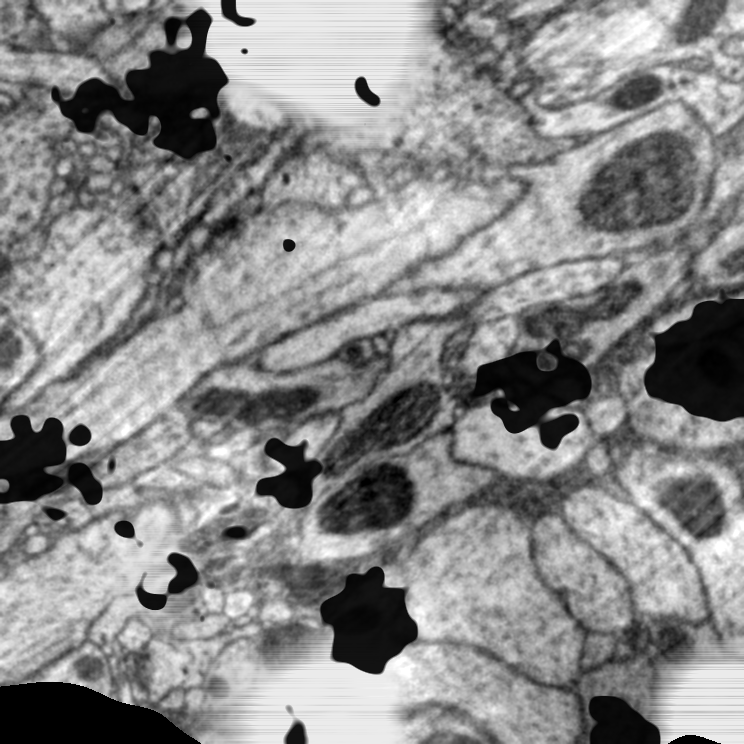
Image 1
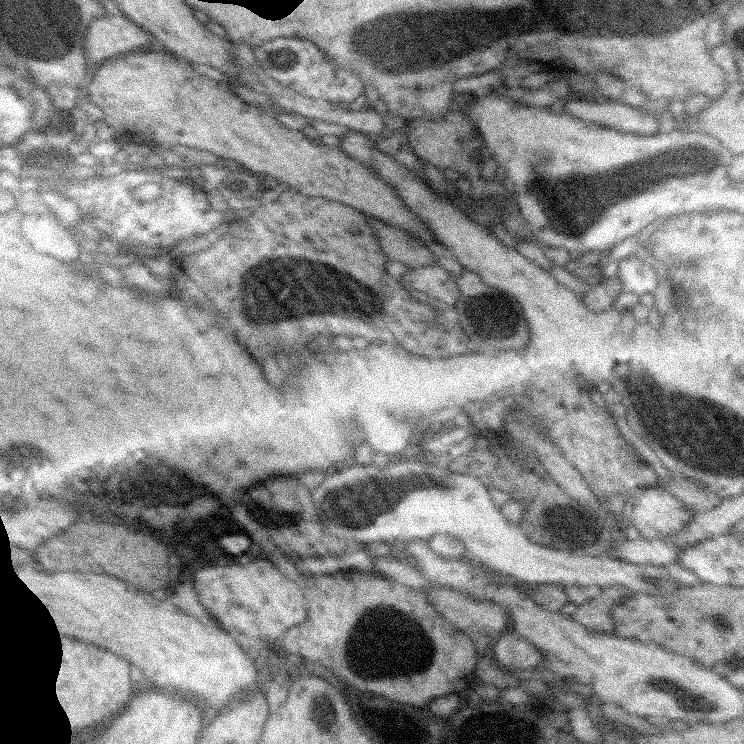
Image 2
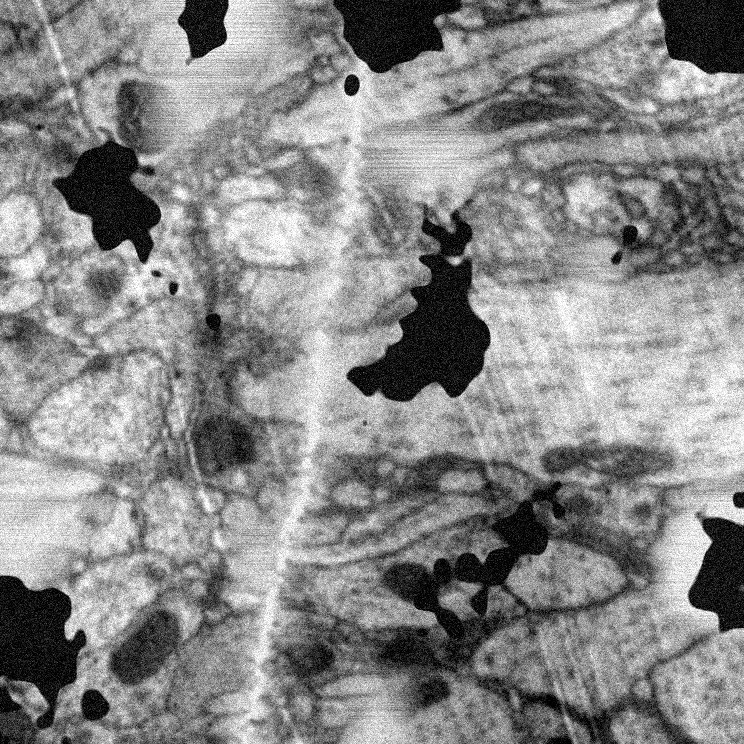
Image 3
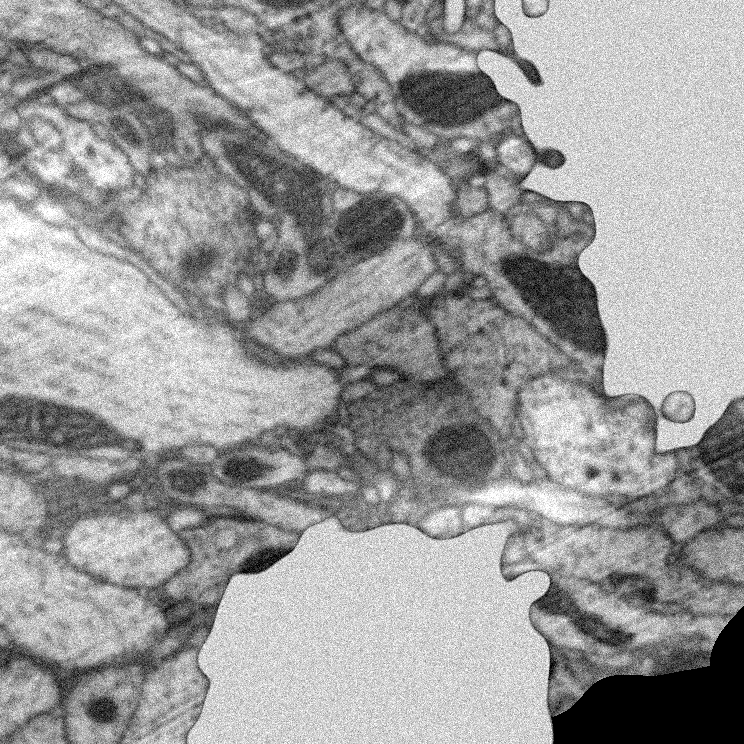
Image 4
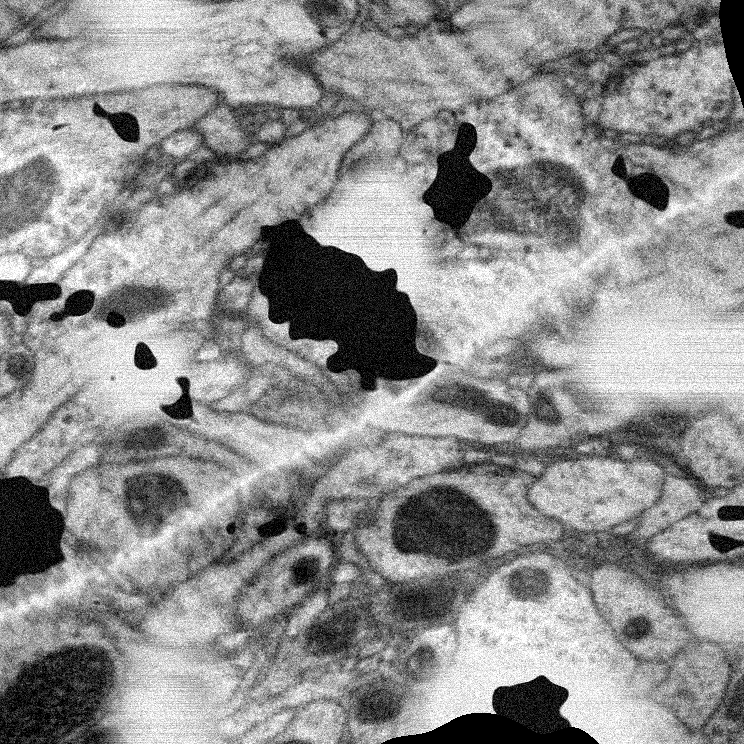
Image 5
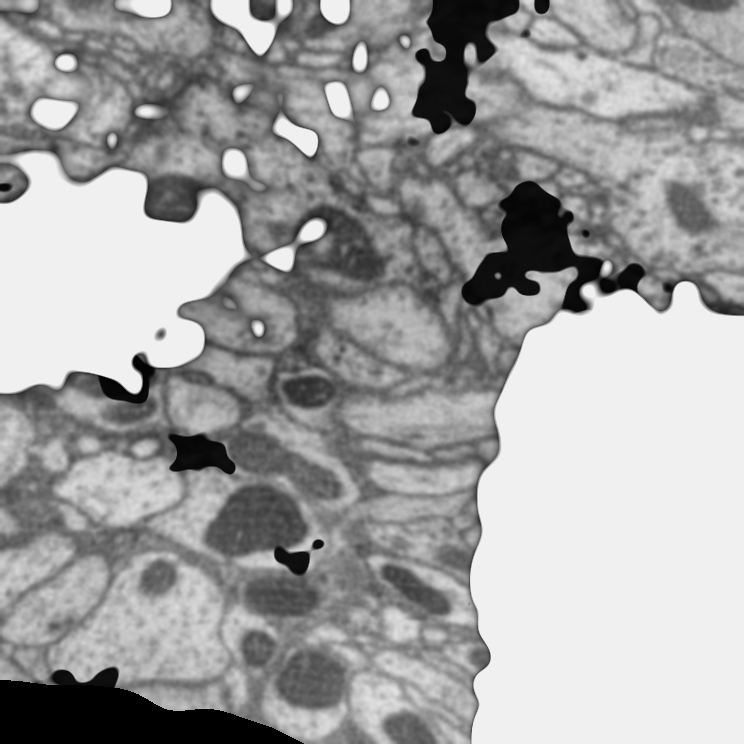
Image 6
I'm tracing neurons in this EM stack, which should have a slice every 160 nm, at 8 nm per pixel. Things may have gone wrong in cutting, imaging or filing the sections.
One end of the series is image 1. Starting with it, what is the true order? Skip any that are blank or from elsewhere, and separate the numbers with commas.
1, 6, 5, 2, 4, 3

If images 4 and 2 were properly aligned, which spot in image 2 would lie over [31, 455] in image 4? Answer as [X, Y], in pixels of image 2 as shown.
[140, 515]

